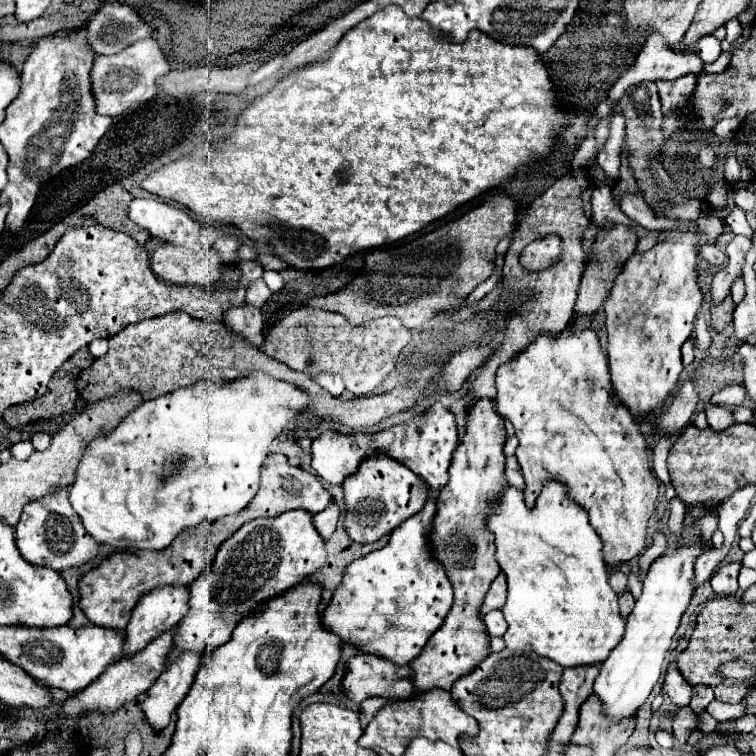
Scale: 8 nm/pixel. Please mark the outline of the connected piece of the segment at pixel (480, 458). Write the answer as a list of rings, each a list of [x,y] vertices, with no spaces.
[[[487,399],[477,401],[469,409],[465,429],[467,433],[453,453],[453,461],[449,467],[449,483],[441,489],[437,497],[437,511],[429,535],[431,555],[445,567],[445,573],[455,589],[455,601],[445,617],[445,623],[433,633],[421,655],[409,663],[415,695],[427,693],[431,689],[451,691],[453,683],[469,675],[473,667],[477,667],[491,651],[489,635],[477,611],[481,607],[485,591],[501,569],[495,559],[493,535],[485,525],[485,517],[489,515],[489,507],[495,503],[493,499],[499,499],[505,491],[505,453],[515,453],[517,439],[507,438],[503,419],[497,417],[495,403]]]

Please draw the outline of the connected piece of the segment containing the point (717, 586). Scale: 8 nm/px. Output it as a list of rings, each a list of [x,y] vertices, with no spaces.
[[[737,561],[737,563],[727,563],[727,565],[719,567],[719,571],[711,577],[711,587],[713,587],[713,591],[717,591],[719,595],[737,593],[737,589],[739,589],[739,585],[737,585],[739,569],[741,569],[741,561]]]

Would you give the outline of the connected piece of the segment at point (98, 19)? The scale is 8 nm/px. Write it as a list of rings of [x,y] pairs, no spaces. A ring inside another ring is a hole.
[[[103,3],[97,15],[85,23],[85,31],[97,55],[115,55],[151,35],[151,29],[131,7],[117,3]]]

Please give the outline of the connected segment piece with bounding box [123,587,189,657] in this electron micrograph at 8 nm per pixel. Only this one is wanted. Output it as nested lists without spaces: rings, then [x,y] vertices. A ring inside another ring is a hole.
[[[159,587],[157,591],[151,591],[149,595],[143,595],[143,599],[137,601],[133,615],[125,627],[125,645],[123,645],[123,657],[131,657],[145,649],[153,639],[157,639],[161,633],[175,627],[187,613],[189,605],[189,589],[185,587]]]

